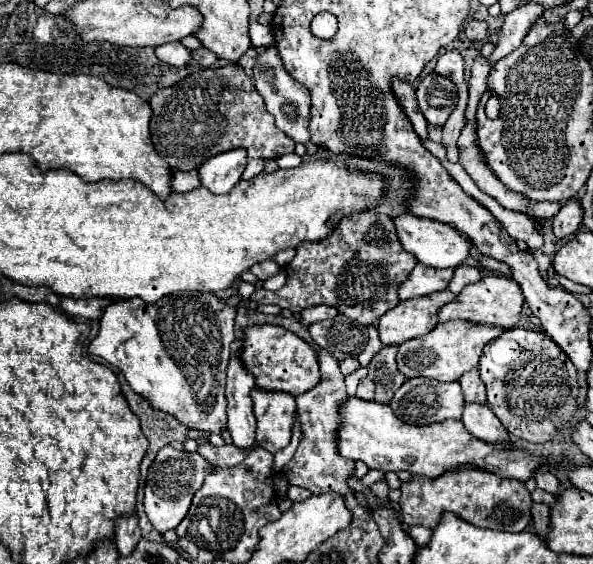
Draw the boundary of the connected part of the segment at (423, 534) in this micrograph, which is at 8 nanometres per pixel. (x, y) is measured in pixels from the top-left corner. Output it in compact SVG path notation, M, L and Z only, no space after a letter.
M410 527L408 531L410 531L410 535L414 537L414 541L416 541L420 547L428 545L428 541L430 541L430 537L432 537L432 529L428 529L428 527Z

